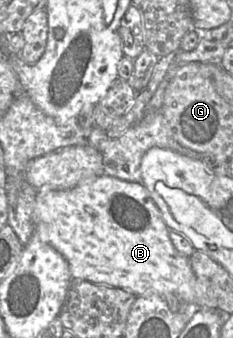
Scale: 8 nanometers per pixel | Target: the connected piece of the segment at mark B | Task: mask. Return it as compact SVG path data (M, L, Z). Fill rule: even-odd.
M103 174L70 189L38 191L36 193L34 206L34 231L35 230L38 232L41 240L49 243L66 259L72 279L85 280L98 285L121 288L136 296L148 294L163 296L168 293L173 293L184 303L195 303L196 278L190 267L188 257L182 256L174 248L168 235L169 229L167 225L163 221L159 210L151 199L148 191L141 183L128 182Z

